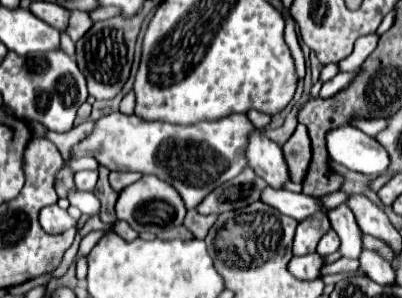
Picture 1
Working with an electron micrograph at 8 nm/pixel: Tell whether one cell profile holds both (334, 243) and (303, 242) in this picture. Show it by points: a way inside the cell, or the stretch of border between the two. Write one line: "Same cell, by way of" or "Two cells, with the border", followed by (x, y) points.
Two cells, with the border (317, 252), (317, 246), (320, 242), (320, 239), (331, 228)

